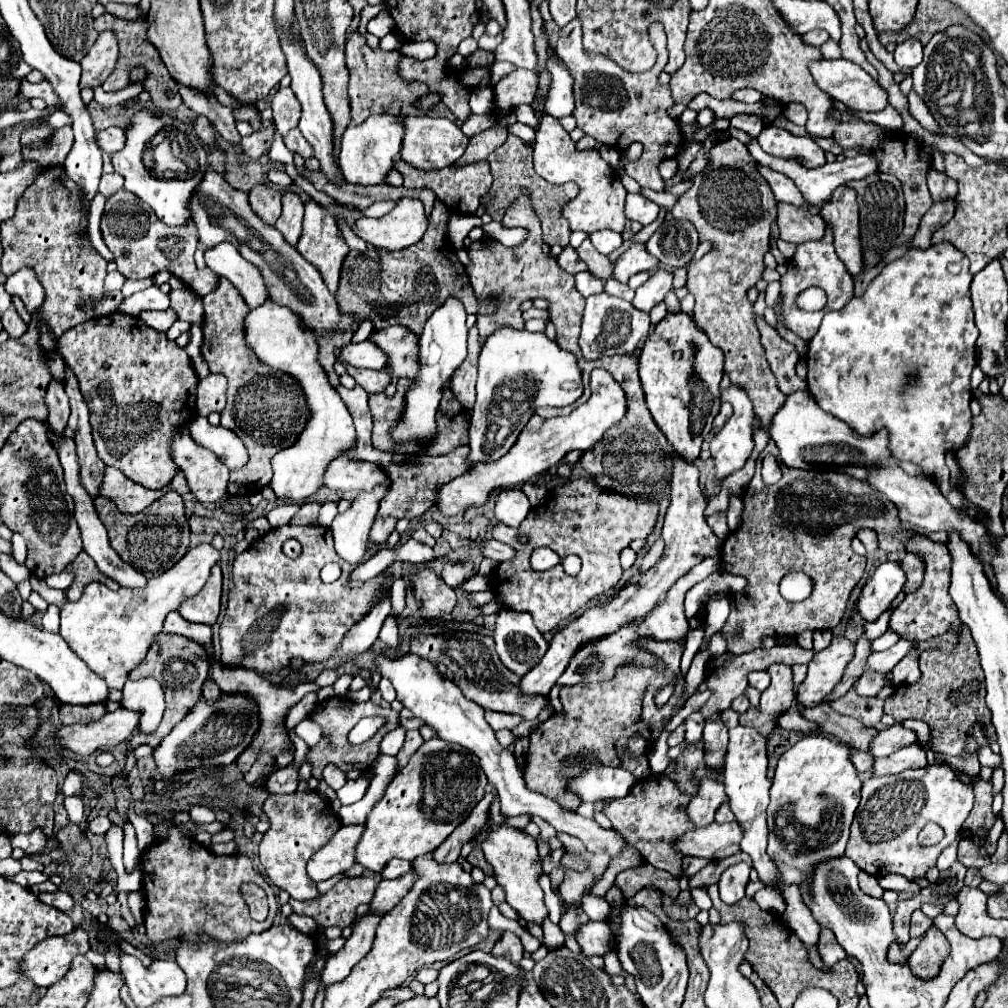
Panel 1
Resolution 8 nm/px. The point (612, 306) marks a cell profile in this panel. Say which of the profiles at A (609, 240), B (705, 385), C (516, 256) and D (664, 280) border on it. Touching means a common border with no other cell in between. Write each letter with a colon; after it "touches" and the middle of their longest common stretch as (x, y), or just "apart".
A: apart
B: touches (644, 339)
C: touches (581, 323)
D: touches (638, 308)

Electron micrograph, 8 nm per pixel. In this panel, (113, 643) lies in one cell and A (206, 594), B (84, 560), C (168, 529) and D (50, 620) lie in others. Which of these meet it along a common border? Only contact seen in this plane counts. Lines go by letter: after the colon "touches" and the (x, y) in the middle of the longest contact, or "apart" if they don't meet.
A: touches (199, 590)
B: touches (86, 586)
C: touches (171, 566)
D: touches (59, 614)

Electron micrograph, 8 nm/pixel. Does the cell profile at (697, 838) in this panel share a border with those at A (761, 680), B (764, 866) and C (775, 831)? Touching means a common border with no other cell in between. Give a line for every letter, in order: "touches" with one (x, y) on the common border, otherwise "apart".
A: apart
B: touches (742, 833)
C: apart

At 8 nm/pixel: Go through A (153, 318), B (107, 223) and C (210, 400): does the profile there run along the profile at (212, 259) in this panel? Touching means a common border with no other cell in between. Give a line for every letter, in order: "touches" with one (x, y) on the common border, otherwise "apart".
A: apart
B: touches (214, 272)
C: apart

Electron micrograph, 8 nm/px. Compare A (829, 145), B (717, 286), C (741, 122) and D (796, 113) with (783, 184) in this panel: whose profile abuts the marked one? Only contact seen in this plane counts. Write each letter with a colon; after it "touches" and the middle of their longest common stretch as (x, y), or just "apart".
A: apart
B: touches (766, 182)
C: apart
D: apart

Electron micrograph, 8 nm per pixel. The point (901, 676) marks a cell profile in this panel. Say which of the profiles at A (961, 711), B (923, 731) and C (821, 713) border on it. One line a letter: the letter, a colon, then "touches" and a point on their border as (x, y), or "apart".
A: touches (918, 679)
B: apart
C: apart

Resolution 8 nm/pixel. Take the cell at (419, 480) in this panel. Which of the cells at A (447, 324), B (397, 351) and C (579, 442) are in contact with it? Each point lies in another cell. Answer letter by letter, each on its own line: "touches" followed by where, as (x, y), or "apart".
A: touches (409, 464)
B: apart
C: touches (445, 484)

